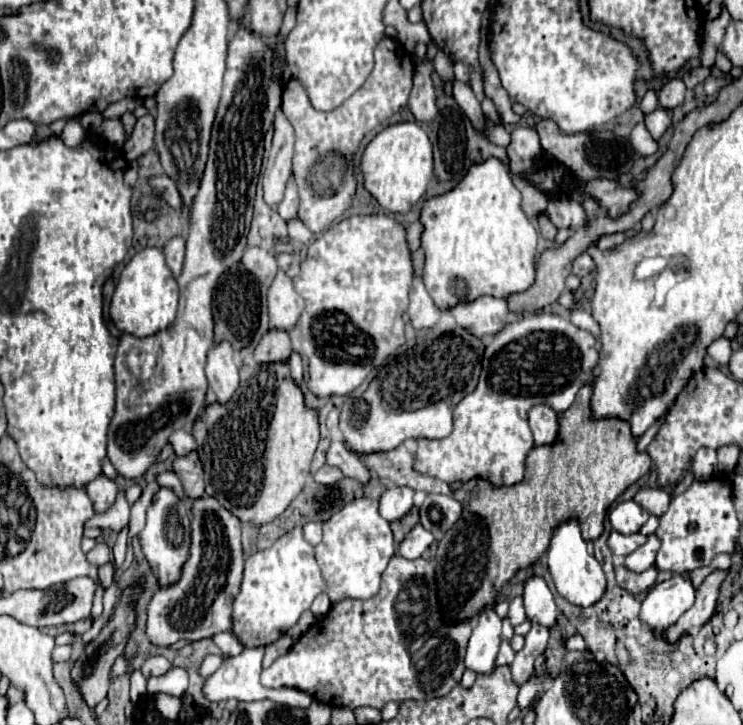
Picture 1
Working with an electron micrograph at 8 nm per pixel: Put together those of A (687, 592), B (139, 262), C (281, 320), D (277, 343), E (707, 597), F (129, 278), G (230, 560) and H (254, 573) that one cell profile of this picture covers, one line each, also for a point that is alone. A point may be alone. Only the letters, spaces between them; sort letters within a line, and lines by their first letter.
A
B F
C
D
E
G
H

